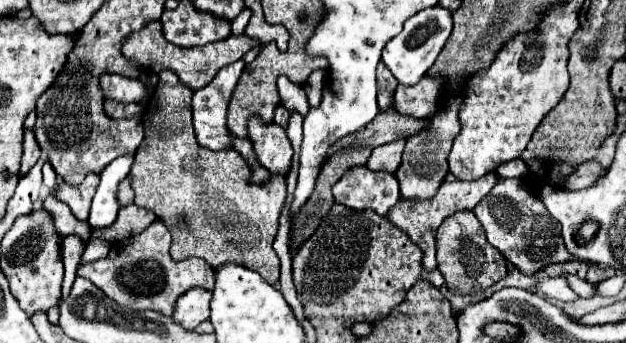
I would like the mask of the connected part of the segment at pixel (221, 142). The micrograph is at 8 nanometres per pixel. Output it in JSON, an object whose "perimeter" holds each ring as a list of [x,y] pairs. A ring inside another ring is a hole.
{"perimeter":[[[243,60],[223,67],[213,78],[213,80],[199,90],[193,91],[192,96],[192,112],[193,112],[193,128],[195,128],[195,136],[199,146],[209,148],[209,150],[225,150],[225,148],[233,148],[231,138],[229,138],[229,130],[227,130],[227,109],[232,93],[245,67]]]}

